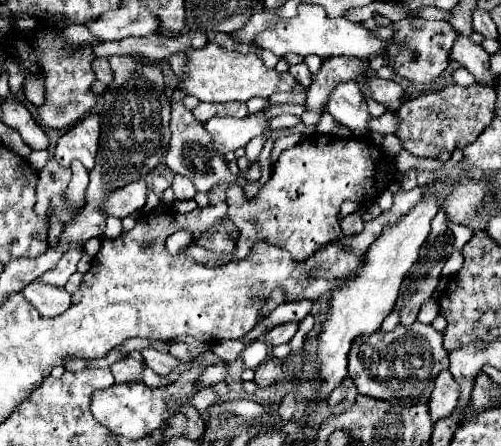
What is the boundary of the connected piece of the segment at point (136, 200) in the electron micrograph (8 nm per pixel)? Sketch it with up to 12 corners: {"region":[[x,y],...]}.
{"region":[[145,180],[127,184],[107,198],[103,212],[125,218],[145,206]]}

